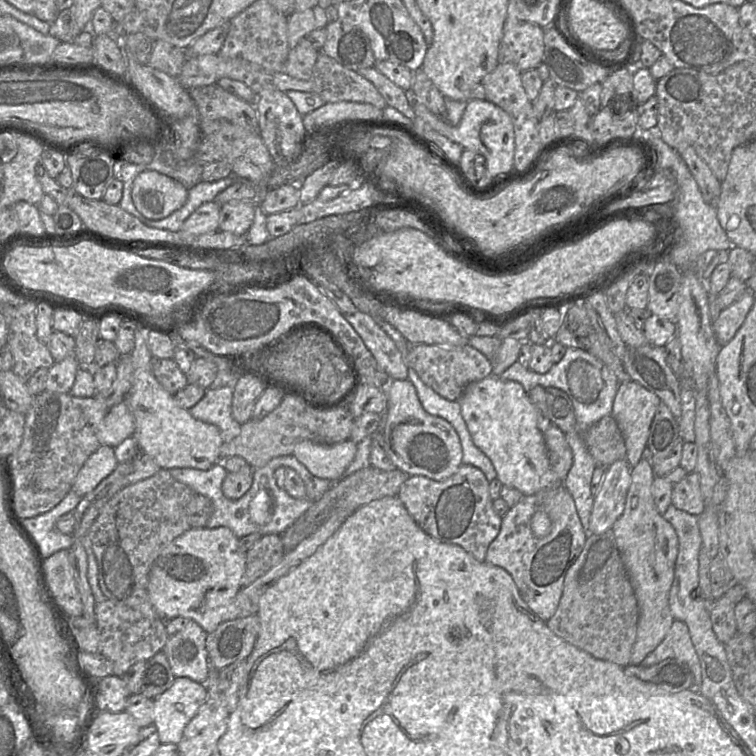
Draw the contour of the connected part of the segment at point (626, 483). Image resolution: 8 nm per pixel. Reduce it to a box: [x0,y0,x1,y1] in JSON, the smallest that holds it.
[588,458,631,534]

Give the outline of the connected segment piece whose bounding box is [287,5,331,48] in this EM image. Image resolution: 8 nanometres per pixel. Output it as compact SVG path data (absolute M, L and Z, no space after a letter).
M319 5L302 12L294 11L287 16L289 47L294 48L311 31L325 28L330 20L327 10L322 9Z

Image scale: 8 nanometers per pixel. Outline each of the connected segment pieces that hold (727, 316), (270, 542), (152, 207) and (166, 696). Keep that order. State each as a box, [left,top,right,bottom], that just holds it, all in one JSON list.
[[712,289,755,347],[242,534,285,586],[131,169,188,220],[153,677,207,744]]

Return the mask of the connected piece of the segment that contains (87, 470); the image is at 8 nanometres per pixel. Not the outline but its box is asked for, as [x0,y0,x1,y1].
[71,445,117,497]

